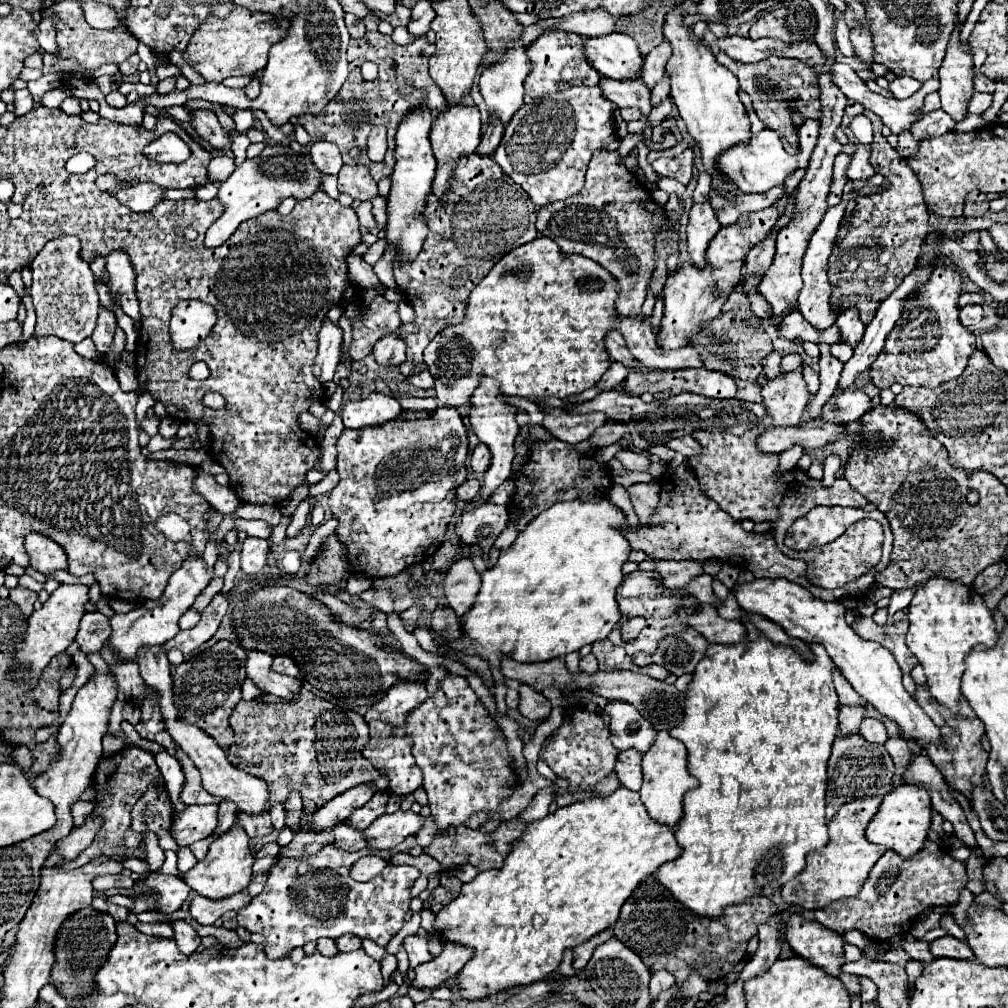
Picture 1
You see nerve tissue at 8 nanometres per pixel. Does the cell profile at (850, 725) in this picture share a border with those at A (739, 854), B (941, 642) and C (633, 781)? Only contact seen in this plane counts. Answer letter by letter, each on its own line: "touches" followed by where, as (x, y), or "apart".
A: touches (837, 719)
B: apart
C: apart

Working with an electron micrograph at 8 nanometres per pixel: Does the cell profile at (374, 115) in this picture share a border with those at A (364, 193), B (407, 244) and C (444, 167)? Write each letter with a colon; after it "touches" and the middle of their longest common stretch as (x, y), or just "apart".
A: touches (369, 171)
B: touches (400, 124)
C: touches (442, 111)

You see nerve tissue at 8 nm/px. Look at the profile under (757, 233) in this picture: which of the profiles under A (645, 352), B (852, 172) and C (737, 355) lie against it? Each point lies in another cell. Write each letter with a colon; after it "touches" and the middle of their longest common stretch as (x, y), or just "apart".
A: touches (668, 350)
B: apart
C: touches (701, 326)

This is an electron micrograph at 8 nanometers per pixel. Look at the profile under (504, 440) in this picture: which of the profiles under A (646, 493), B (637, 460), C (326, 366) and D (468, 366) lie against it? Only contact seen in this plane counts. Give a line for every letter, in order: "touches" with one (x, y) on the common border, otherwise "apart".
A: apart
B: apart
C: apart
D: touches (479, 383)

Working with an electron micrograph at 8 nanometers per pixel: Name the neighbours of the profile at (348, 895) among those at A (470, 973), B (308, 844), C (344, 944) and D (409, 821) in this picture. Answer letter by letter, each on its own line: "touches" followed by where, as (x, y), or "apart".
A: apart
B: touches (304, 858)
C: touches (350, 934)
D: touches (393, 847)

